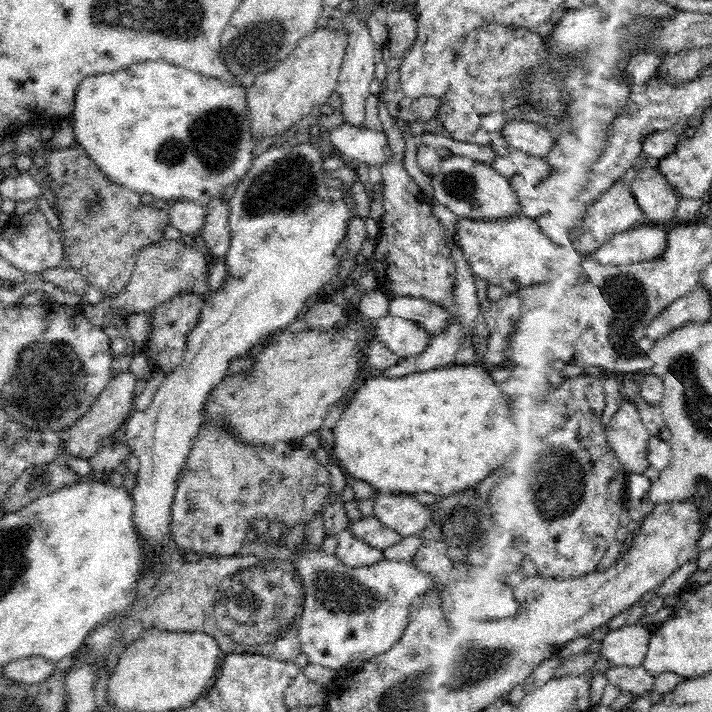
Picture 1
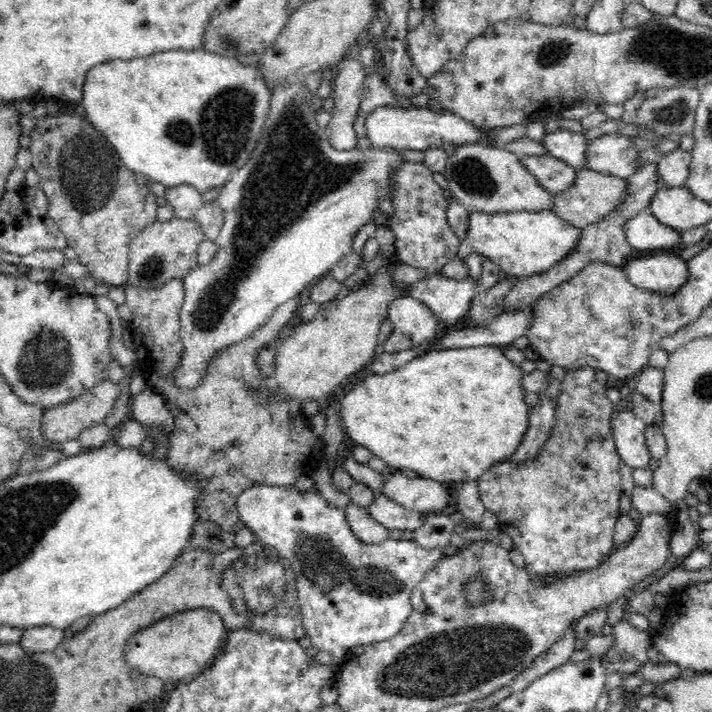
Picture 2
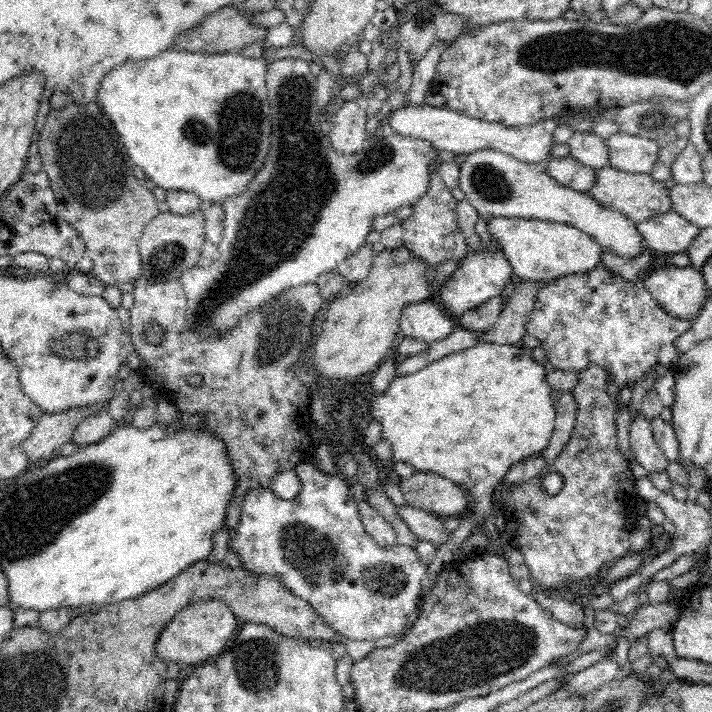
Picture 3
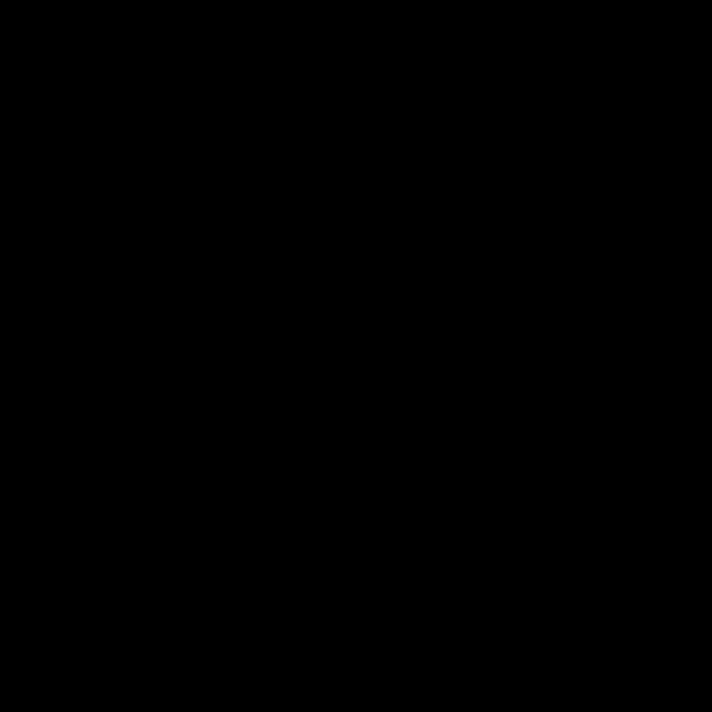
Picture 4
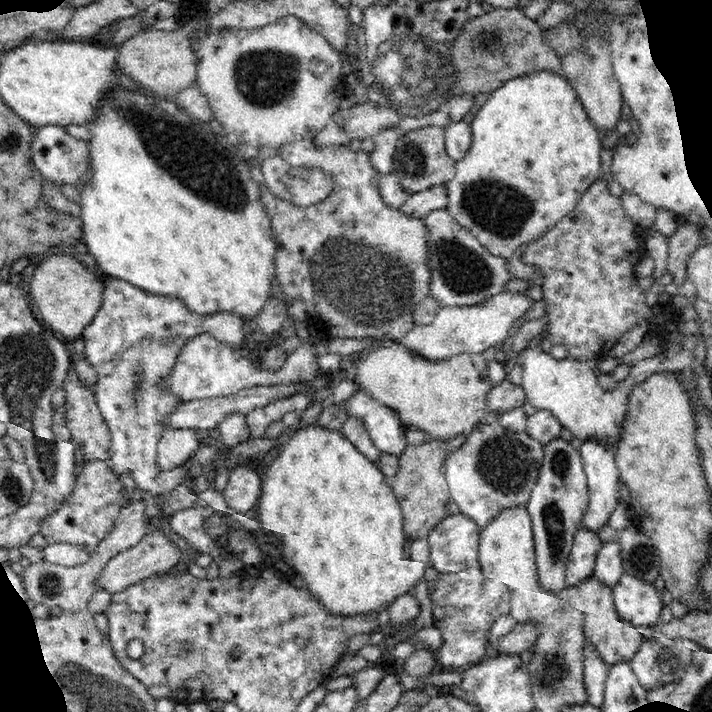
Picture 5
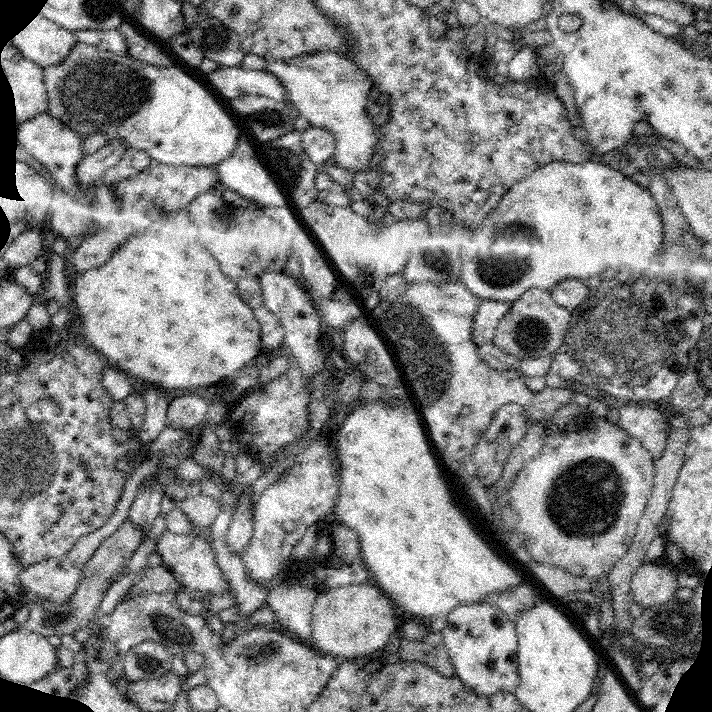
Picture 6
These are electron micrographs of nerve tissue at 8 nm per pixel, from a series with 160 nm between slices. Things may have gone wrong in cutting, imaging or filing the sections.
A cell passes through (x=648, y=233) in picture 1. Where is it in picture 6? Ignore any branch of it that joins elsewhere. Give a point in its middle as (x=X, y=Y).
(x=58, y=148)

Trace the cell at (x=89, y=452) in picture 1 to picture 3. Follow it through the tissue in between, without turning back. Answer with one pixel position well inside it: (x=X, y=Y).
(x=52, y=431)

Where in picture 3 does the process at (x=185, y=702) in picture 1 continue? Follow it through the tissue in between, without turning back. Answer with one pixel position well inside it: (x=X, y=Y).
(x=204, y=630)

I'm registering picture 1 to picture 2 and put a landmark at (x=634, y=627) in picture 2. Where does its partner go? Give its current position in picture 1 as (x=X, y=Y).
(x=644, y=632)

